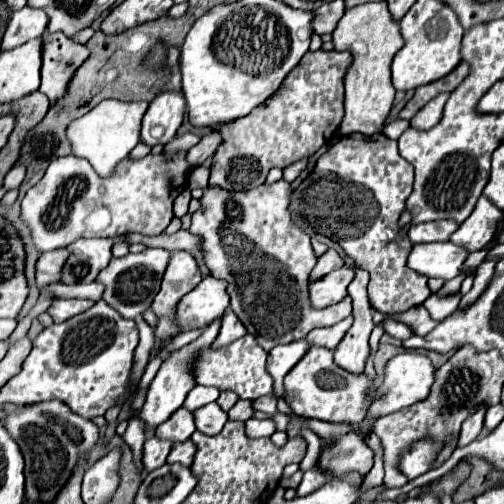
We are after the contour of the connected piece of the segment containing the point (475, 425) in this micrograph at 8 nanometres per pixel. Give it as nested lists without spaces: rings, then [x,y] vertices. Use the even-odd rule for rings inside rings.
[[[481,405],[469,419],[465,419],[465,423],[461,425],[461,435],[459,435],[459,447],[471,443],[473,439],[477,439],[477,435],[483,429],[483,417],[485,417],[487,405]]]

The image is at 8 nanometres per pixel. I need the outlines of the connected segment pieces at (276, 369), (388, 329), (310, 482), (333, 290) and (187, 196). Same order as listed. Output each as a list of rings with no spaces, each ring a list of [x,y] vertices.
[[[299,339],[289,345],[279,345],[273,351],[269,351],[269,361],[267,369],[271,371],[271,377],[274,379],[274,392],[276,396],[283,397],[285,394],[283,377],[303,359],[303,355],[309,351],[309,341]]]
[[[383,319],[383,331],[387,333],[387,335],[391,335],[391,337],[395,337],[395,339],[409,339],[411,335],[413,335],[413,331],[405,325],[405,323],[401,323],[401,321],[395,321],[395,319]]]
[[[317,469],[307,471],[307,473],[305,473],[305,479],[301,481],[301,485],[295,489],[295,495],[297,495],[297,497],[309,495],[309,493],[317,491],[325,481],[327,481],[327,477],[325,477],[323,471],[317,471]]]
[[[341,267],[321,277],[319,281],[313,281],[309,287],[313,307],[323,309],[339,303],[343,297],[347,297],[347,285],[353,281],[353,277],[355,277],[353,267]]]
[[[188,188],[184,189],[177,196],[173,204],[173,211],[175,217],[181,218],[189,212],[189,203],[191,199],[191,192]]]

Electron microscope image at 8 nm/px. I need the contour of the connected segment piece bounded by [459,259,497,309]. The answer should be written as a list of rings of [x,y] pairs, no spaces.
[[[485,259],[479,267],[477,267],[477,273],[475,273],[475,279],[473,279],[473,287],[467,295],[461,297],[461,303],[459,303],[459,309],[467,309],[471,303],[475,303],[479,299],[479,295],[485,291],[485,287],[489,285],[493,273],[495,273],[495,265],[497,261],[495,259]]]

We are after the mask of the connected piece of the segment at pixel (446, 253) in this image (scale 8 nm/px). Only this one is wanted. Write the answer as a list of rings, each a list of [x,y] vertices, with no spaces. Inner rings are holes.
[[[447,241],[447,243],[423,243],[415,245],[409,255],[409,267],[427,277],[453,279],[461,273],[473,275],[475,269],[465,267],[469,251]]]

